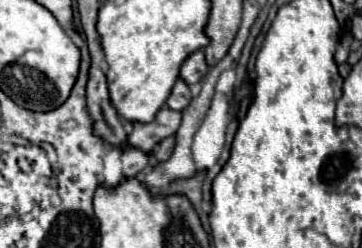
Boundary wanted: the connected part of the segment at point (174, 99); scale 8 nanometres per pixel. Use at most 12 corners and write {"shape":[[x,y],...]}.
{"shape":[[176,80],[166,106],[184,110],[190,104],[190,88]]}

